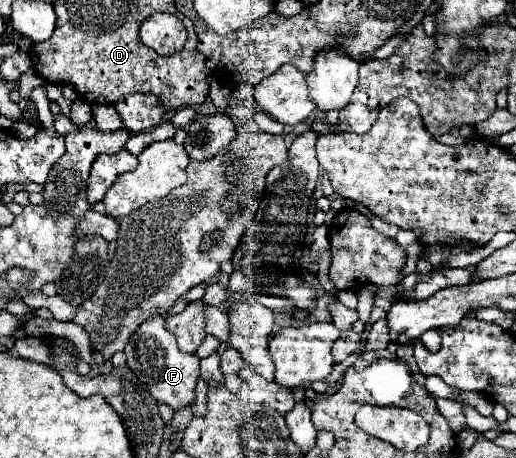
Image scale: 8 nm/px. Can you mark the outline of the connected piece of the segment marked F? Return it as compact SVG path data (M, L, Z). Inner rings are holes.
M153 316L147 322L143 322L123 352L127 356L127 366L147 386L149 394L157 402L167 404L173 410L193 406L195 388L197 388L197 380L199 380L199 356L197 354L185 354L177 348L177 340L165 328L163 316Z

